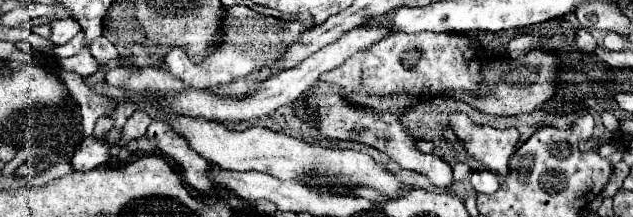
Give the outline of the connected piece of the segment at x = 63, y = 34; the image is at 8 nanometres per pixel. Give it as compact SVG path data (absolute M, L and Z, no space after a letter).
M57 19L51 23L51 27L53 27L51 31L53 45L65 45L81 31L81 25L75 19Z

